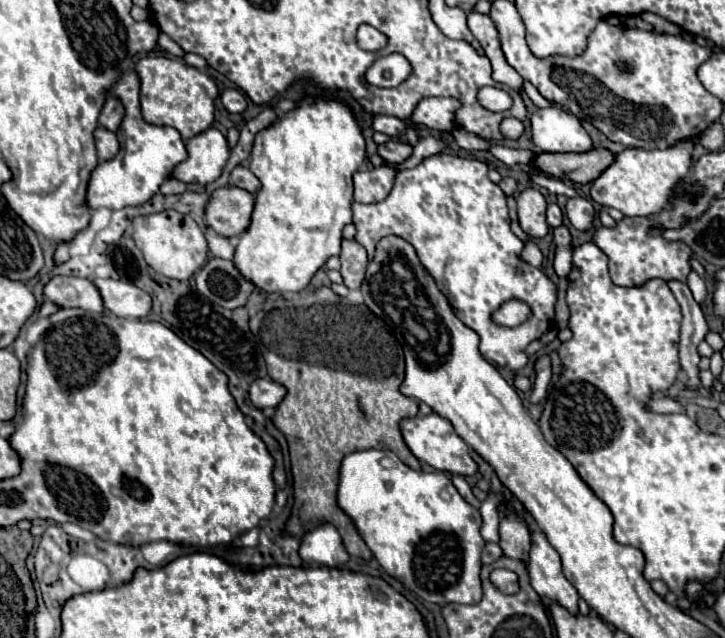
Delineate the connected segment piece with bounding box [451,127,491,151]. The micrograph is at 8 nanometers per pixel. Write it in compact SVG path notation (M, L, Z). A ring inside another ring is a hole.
M455 127L451 133L458 146L467 151L486 151L491 146L489 141L481 139L475 134L467 133L464 129L458 127Z

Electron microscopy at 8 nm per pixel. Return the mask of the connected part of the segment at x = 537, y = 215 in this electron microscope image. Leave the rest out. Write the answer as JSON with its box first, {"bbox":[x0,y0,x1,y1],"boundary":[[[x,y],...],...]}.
{"bbox":[517,189,549,237],"boundary":[[[525,189],[517,197],[517,211],[521,229],[529,237],[545,237],[549,233],[549,225],[545,221],[545,197],[537,189]]]}

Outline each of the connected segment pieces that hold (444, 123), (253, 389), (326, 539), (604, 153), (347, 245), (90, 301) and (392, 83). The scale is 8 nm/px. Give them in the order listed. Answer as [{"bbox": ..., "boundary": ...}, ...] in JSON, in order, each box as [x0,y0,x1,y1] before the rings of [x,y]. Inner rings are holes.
[{"bbox":[411,97,459,131],"boundary":[[[429,97],[417,103],[411,123],[425,125],[433,131],[451,131],[455,127],[455,109],[459,107],[457,99]]]},{"bbox":[249,379,287,409],"boundary":[[[255,379],[249,387],[249,395],[251,395],[251,401],[257,409],[263,409],[263,407],[277,407],[281,403],[281,399],[285,397],[287,389],[271,379]]]},{"bbox":[299,525,349,567],"boundary":[[[319,525],[313,531],[305,533],[299,555],[305,563],[315,561],[325,567],[339,567],[349,559],[341,537],[333,525]]]},{"bbox":[531,149,613,183],"boundary":[[[591,149],[585,153],[543,153],[539,151],[531,165],[551,177],[569,179],[573,183],[591,183],[611,165],[613,153],[607,149]]]},{"bbox":[341,241,367,289],"boundary":[[[343,241],[341,245],[341,275],[349,289],[359,289],[365,279],[367,253],[355,241]]]},{"bbox":[43,277,103,313],"boundary":[[[53,277],[43,287],[43,295],[57,307],[79,307],[83,311],[103,313],[101,295],[91,279]]]},{"bbox":[365,55,411,89],"boundary":[[[385,55],[379,57],[365,73],[367,83],[383,89],[397,87],[411,73],[411,65],[403,55]]]}]

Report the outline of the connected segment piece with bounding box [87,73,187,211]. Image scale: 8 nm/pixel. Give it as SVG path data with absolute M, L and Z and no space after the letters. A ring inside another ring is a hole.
M125 73L121 77L121 81L111 89L111 93L117 95L121 99L121 103L125 105L125 117L123 117L123 123L117 131L121 149L111 161L101 161L91 173L89 187L87 187L87 207L91 211L97 211L99 207L105 207L105 209L113 211L113 209L123 209L127 205L141 205L141 203L149 201L159 191L161 183L173 173L175 165L181 163L187 157L185 143L183 143L177 129L173 129L173 127L155 127L155 125L149 125L149 123L143 121L141 111L139 111L139 81L137 81L135 73Z

